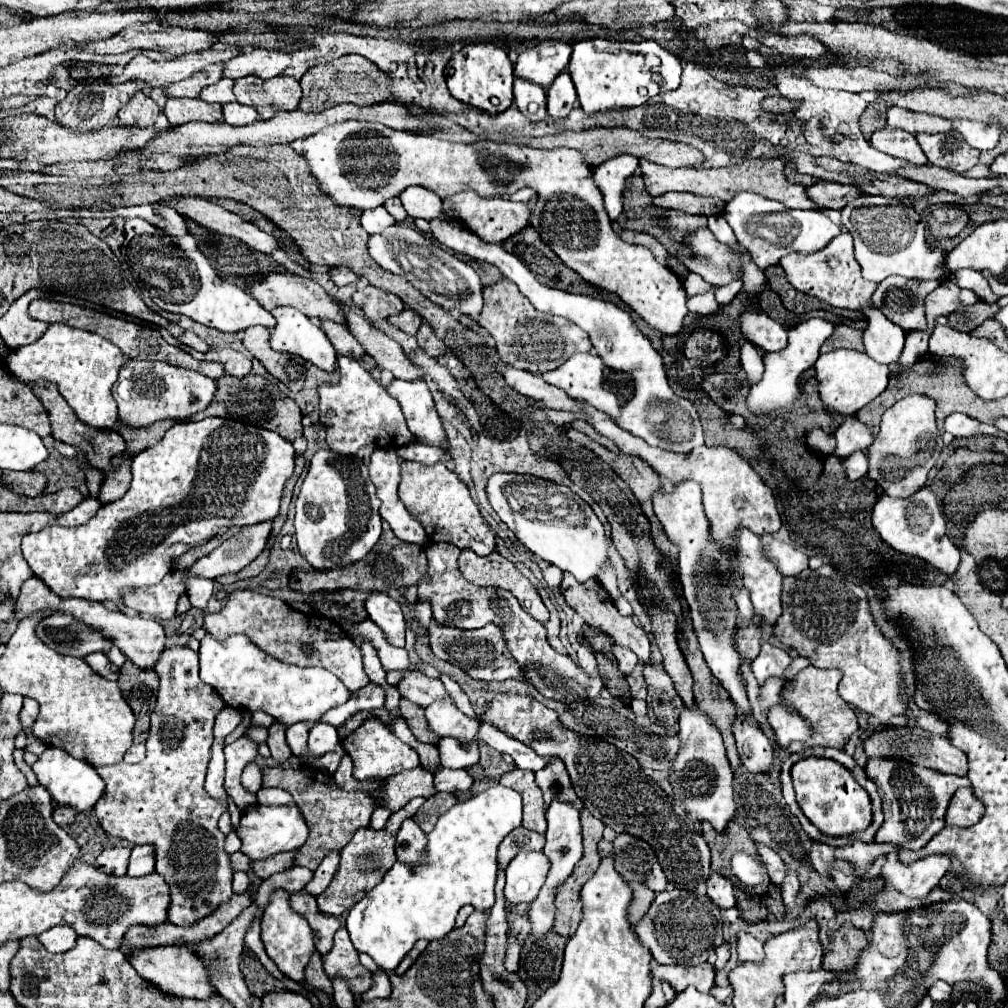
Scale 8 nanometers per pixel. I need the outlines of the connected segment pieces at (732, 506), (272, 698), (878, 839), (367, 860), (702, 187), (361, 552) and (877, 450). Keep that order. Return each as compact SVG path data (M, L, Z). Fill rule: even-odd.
M609 417L597 419L593 423L593 429L597 433L609 437L623 453L641 457L669 483L677 483L679 479L697 481L703 489L703 507L705 507L705 515L711 523L711 539L717 545L721 541L727 545L727 541L731 541L733 533L739 527L747 527L757 535L769 535L781 527L781 517L777 511L775 495L769 491L769 487L763 483L763 479L753 471L753 467L747 463L747 459L743 459L737 451L731 451L731 447L703 445L703 447L693 449L691 453L681 455L681 453L673 453L673 451L663 451L659 447L651 447L643 439L617 427L617 423L611 421Z
M205 635L199 647L201 657L201 681L213 685L227 705L239 711L265 711L277 719L277 707L301 707L297 709L295 721L313 721L309 729L307 753L300 759L300 764L309 764L319 755L333 751L339 745L339 733L333 725L323 723L321 717L329 707L337 707L349 701L351 693L343 683L325 669L305 669L297 665L285 665L279 659L261 651L247 635L231 635L223 641Z
M875 757L867 761L867 777L875 781L879 795L883 799L885 821L875 835L875 843L893 843L899 849L921 851L929 839L943 829L943 817L949 799L959 787L969 785L925 785L921 781L921 767L911 765L909 761L891 759L891 757Z
M417 797L417 799L411 799L405 807L401 807L399 811L395 811L387 825L379 831L371 829L371 827L363 827L363 829L357 829L353 839L347 843L347 847L343 847L340 851L340 862L335 873L335 879L331 881L331 885L327 887L325 893L317 895L317 907L321 913L327 913L327 915L341 915L345 911L349 911L357 901L361 901L365 897L365 893L375 887L383 875L393 867L393 863L397 861L395 859L395 835L401 827L401 821L403 819L409 819L415 815L415 811L425 803L425 799Z
M639 159L639 167L643 171L645 187L653 197L659 197L669 191L687 191L697 195L715 195L723 201L733 199L733 195L751 191L765 199L775 199L791 209L815 209L815 203L805 195L805 187L797 183L789 183L783 175L781 159L749 159L739 165L727 165L721 169L695 169L695 167L663 167L657 163L649 163L649 159Z
M319 449L309 465L307 477L301 485L299 497L295 501L295 539L301 555L315 569L333 569L345 567L363 559L381 535L381 517L379 517L381 501L375 495L375 485L369 479L369 469L355 455L341 455L333 449Z
M907 395L883 413L879 435L869 447L869 477L891 497L909 497L927 483L931 467L943 449L941 433L935 425L935 403L927 395Z

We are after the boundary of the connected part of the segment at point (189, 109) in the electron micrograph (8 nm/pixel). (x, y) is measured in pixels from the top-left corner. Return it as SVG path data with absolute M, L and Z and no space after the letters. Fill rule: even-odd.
M169 97L163 109L171 125L183 125L189 121L207 121L207 123L221 123L223 111L221 105L205 103L203 99L175 99Z

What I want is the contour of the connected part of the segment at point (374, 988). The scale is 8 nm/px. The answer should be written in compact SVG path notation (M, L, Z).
M377 971L375 975L373 975L373 985L371 985L371 989L367 991L367 993L363 993L361 995L361 999L363 1001L371 1001L371 999L377 999L377 997L389 997L391 995L391 983L389 983L389 973L385 973L385 971Z

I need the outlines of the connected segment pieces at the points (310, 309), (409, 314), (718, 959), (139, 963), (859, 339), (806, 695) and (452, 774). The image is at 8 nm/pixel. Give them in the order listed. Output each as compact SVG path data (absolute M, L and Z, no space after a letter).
M273 271L271 275L263 275L261 279L247 283L247 293L251 297L255 297L267 311L271 311L273 307L289 305L289 307L299 309L307 317L319 317L319 319L331 319L331 321L337 321L337 323L345 323L345 317L343 317L343 313L339 309L337 299L329 297L319 283L315 283L315 281L307 279L307 277L295 275L295 273L275 273Z
M405 309L405 311L401 311L399 315L391 315L387 321L389 321L391 325L399 327L401 331L409 333L409 335L415 335L417 329L419 329L419 325L421 325L421 317L419 317L415 311L411 311L411 309Z
M723 943L717 951L715 951L715 969L721 971L725 967L725 963L729 961L729 943Z
M185 945L181 947L151 947L151 949L137 949L131 955L131 965L135 967L135 971L149 981L151 985L155 985L157 989L177 995L177 997L191 997L191 999L207 999L211 995L217 993L217 989L213 987L207 967L201 963L201 959L197 957L197 953L193 953L193 949L187 949Z
M837 325L835 327L835 333L823 343L821 353L827 353L827 351L839 349L839 347L863 351L863 331L861 329L847 327L847 325Z
M809 665L803 671L799 671L795 687L789 689L789 691L783 691L783 697L789 699L789 703L799 711L799 715L803 715L813 727L813 737L807 743L803 743L801 747L799 747L799 743L793 743L789 747L791 753L803 751L803 749L809 749L809 747L843 749L845 743L851 739L851 735L859 729L855 711L837 693L839 681L841 681L841 671L837 671L837 669L819 669L819 667Z
M441 769L435 773L435 789L437 791L469 791L473 785L471 775L465 769L453 771L453 769Z

